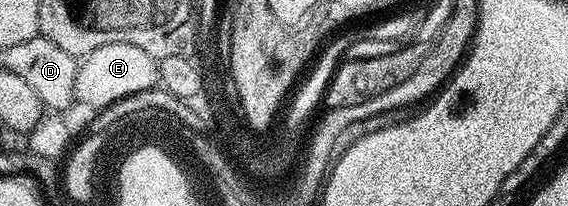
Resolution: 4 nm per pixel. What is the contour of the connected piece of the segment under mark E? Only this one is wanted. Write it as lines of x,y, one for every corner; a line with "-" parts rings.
111,43
87,52
79,60
76,69
76,94
88,107
96,109
111,108
112,103
120,98
130,97
134,93
142,93
146,89
157,86
158,63
138,45

